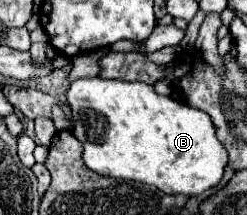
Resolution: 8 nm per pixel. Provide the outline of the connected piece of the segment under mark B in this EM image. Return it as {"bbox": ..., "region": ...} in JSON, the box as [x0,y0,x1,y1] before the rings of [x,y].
{"bbox":[68,79,228,195],"region":[[[78,79],[70,85],[68,93],[72,133],[84,145],[84,163],[100,175],[122,177],[156,185],[166,195],[198,195],[214,187],[224,173],[228,153],[216,139],[216,129],[206,113],[180,103],[172,97],[158,95],[154,87],[146,83],[126,83],[118,79]]]}

